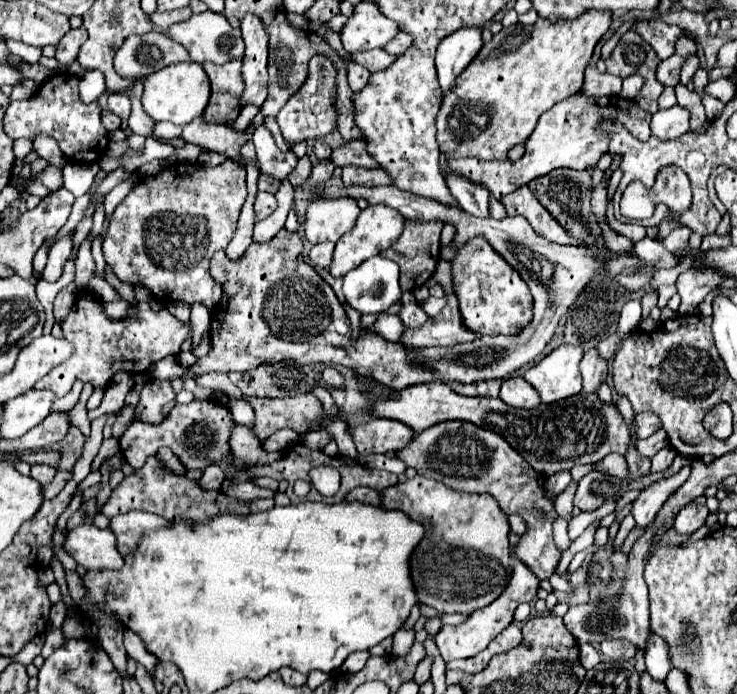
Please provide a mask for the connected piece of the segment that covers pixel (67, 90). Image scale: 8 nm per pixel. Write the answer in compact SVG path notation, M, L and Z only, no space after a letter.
M61 73L61 75L51 75L47 81L41 83L39 91L23 101L13 101L3 117L3 129L11 139L19 139L19 137L27 137L27 139L35 139L37 133L47 133L51 137L57 139L59 149L63 151L63 155L69 161L77 161L77 163L95 163L97 159L101 159L105 155L107 149L107 129L101 123L101 107L97 103L81 103L79 101L79 77L73 77L69 73Z

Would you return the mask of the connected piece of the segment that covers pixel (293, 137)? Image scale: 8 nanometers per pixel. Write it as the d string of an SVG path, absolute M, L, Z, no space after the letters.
M315 55L309 63L309 77L307 83L301 87L299 95L293 95L287 105L279 111L277 125L281 129L283 139L289 147L305 141L305 139L317 139L325 137L331 131L335 131L335 67L327 57Z

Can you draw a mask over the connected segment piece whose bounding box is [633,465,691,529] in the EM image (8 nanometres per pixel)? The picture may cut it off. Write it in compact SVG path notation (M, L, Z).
M685 465L677 475L669 477L669 479L661 479L655 485L643 489L641 495L633 501L635 525L641 527L641 529L649 529L655 521L655 515L663 507L663 503L669 499L669 495L675 489L679 489L687 481L689 473L691 473L691 465Z

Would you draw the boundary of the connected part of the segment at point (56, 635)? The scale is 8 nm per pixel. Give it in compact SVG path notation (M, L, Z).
M56 629L46 633L45 643L41 651L41 656L46 659L56 649L60 648L65 643L62 630Z

